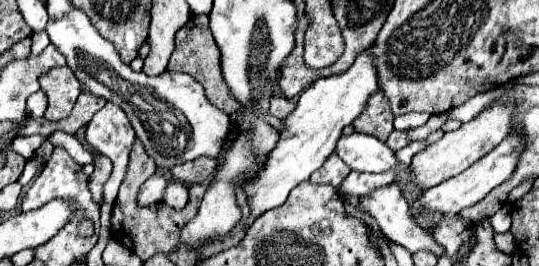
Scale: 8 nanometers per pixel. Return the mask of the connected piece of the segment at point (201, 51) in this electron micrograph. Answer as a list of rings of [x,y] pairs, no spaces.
[[[195,16],[195,22],[193,18],[179,30],[177,34],[177,48],[171,56],[171,62],[167,66],[169,72],[187,72],[191,74],[193,78],[197,78],[199,84],[203,84],[205,88],[205,94],[209,98],[209,102],[213,102],[213,106],[217,106],[219,110],[227,112],[227,114],[233,114],[241,108],[241,104],[231,96],[223,76],[221,76],[221,52],[219,52],[219,46],[215,46],[215,40],[213,40],[213,34],[209,30],[209,18],[207,16]]]

